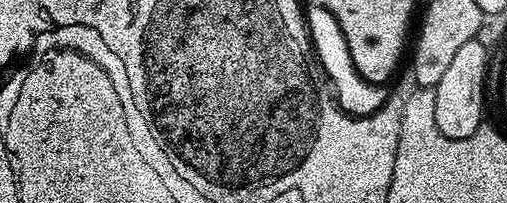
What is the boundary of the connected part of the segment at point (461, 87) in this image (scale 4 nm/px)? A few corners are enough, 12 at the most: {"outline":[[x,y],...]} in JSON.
{"outline":[[462,45],[433,86],[437,131],[484,124],[489,49]]}

